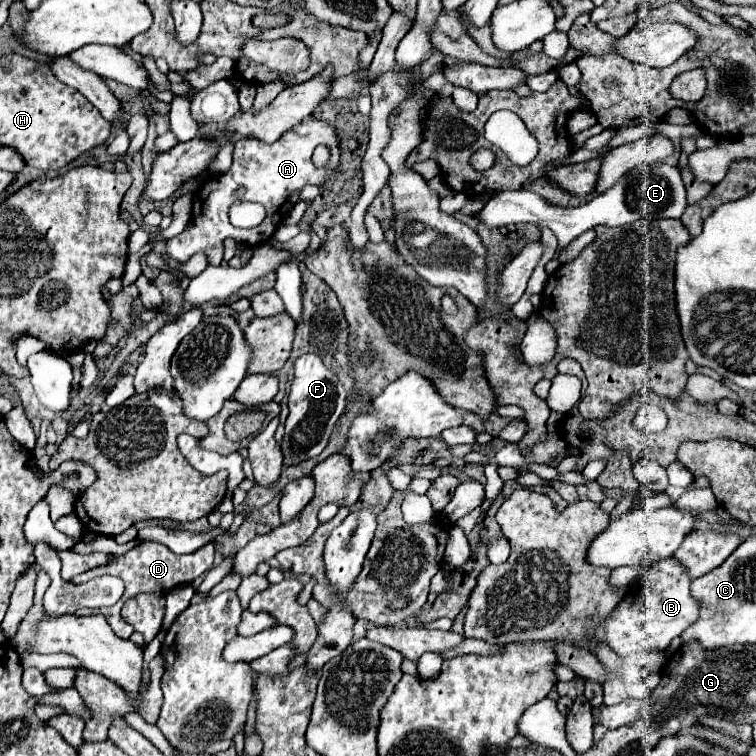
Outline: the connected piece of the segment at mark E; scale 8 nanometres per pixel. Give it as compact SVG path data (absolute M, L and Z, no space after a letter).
M659 163L653 167L639 167L623 175L611 189L601 193L599 197L591 199L585 205L579 207L559 207L549 203L545 197L533 193L533 191L505 191L499 195L493 195L489 203L475 215L479 223L487 225L489 229L499 229L505 225L519 225L519 223L537 223L547 225L558 240L560 252L569 241L579 237L581 233L593 229L595 225L609 225L619 227L625 223L633 223L641 217L647 219L679 219L687 207L685 201L685 185L679 175L679 169L667 163Z

